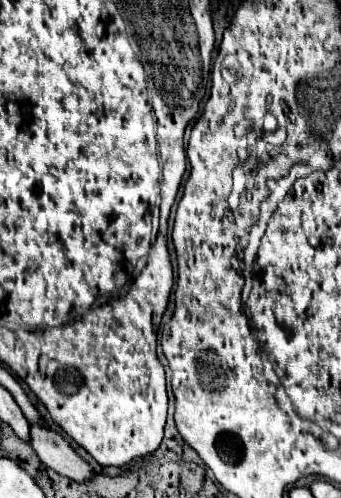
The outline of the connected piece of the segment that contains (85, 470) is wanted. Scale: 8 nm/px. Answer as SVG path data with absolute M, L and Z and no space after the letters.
M30 423L28 443L44 465L68 479L86 481L90 479L90 475L94 475L92 467L68 445L68 441L60 433L54 433L52 429L46 429L38 423Z

